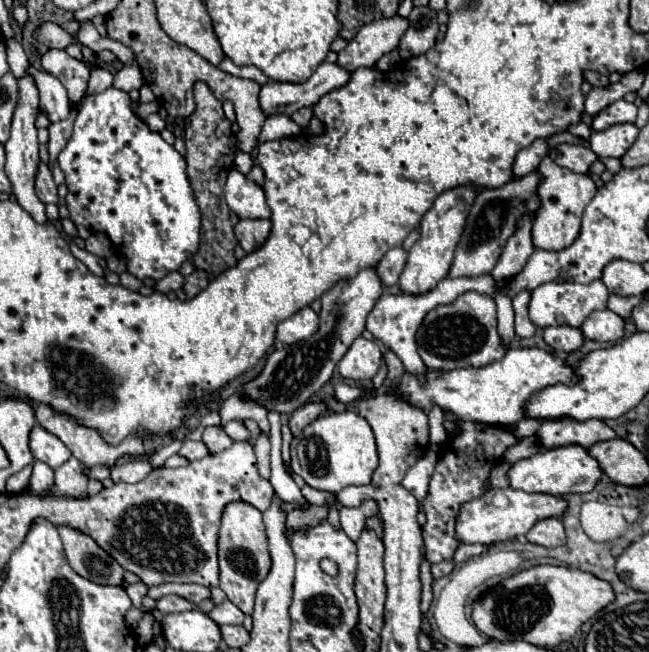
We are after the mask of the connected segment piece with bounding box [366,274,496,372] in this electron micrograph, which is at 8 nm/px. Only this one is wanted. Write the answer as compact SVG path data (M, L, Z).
M478 276L478 278L444 278L434 290L430 290L428 294L420 294L420 296L410 296L410 294L384 294L380 296L380 300L376 302L374 310L368 316L368 330L374 334L376 340L380 340L386 348L390 348L404 364L404 368L408 368L408 372L420 372L420 368L426 368L424 362L420 360L420 354L416 352L416 330L420 326L420 322L424 320L424 316L440 306L440 304L450 304L452 300L456 300L456 296L464 294L464 292L482 292L482 294L496 294L496 286L492 284L492 276Z

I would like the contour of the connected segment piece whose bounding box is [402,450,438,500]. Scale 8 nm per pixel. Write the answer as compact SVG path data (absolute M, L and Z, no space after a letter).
M426 452L408 472L406 476L402 478L402 486L412 492L418 500L424 500L424 496L428 494L428 480L434 472L434 466L436 466L436 454L434 452Z

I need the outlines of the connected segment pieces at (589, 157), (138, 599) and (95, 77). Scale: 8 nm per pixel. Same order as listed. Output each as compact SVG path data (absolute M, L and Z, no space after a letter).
M560 144L550 152L550 158L556 164L570 168L572 172L578 174L588 174L590 166L598 160L598 156L588 146L582 144Z
M142 582L132 584L132 586L128 586L128 588L126 588L126 592L128 592L128 596L130 596L132 604L134 604L138 610L142 610L144 614L150 614L150 610L142 606L142 598L144 598L144 596L146 596L146 592L148 592L148 586L146 586L146 584L142 584Z
M96 66L96 68L90 72L88 94L96 94L96 92L102 92L102 90L106 90L108 86L112 86L112 80L114 80L114 76L110 74L110 70Z

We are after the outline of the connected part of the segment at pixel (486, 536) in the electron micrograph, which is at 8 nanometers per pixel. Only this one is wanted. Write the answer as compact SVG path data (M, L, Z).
M514 488L488 490L480 498L460 506L456 518L456 540L460 544L486 544L486 546L500 540L512 540L524 536L538 520L550 516L560 518L564 514L564 508L566 508L564 500L552 494L528 494Z

